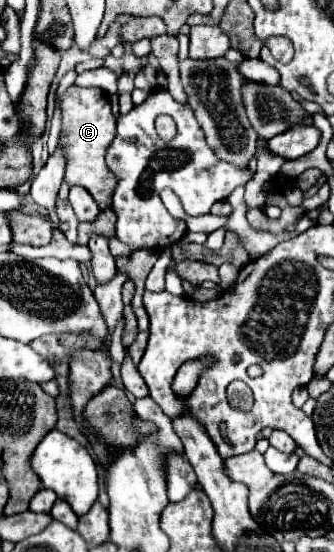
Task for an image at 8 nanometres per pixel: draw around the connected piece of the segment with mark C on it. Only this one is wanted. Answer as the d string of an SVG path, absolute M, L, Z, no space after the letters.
M70 86L62 96L62 142L66 146L66 182L84 186L100 208L108 208L114 192L114 176L108 172L104 154L116 136L116 116L108 112L92 112L92 88Z

